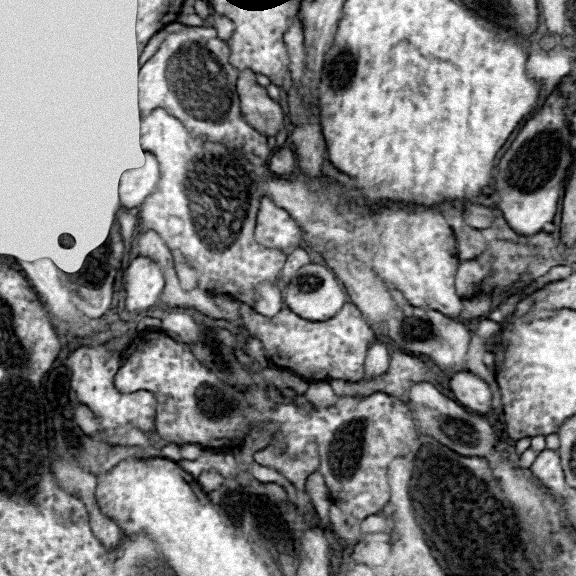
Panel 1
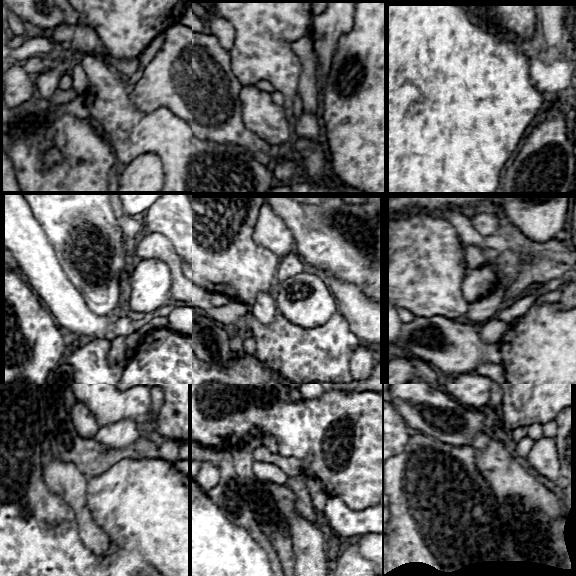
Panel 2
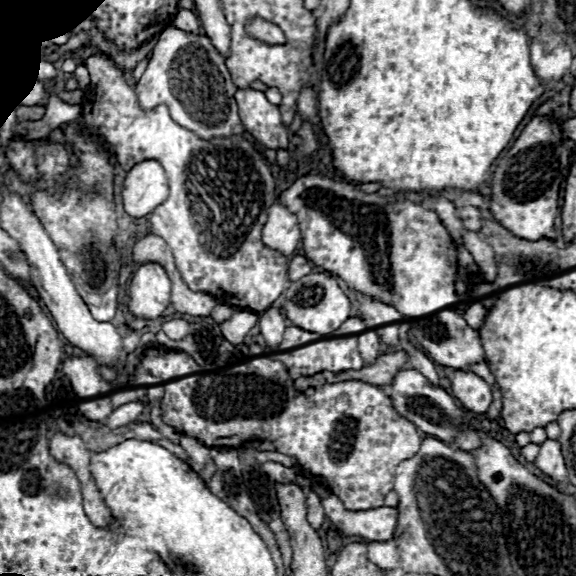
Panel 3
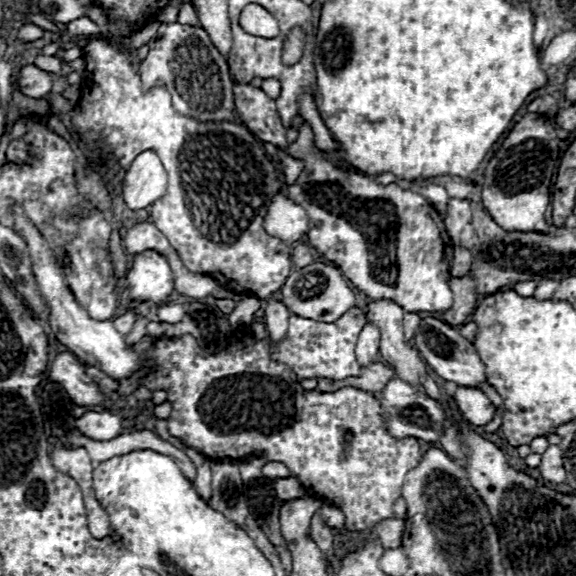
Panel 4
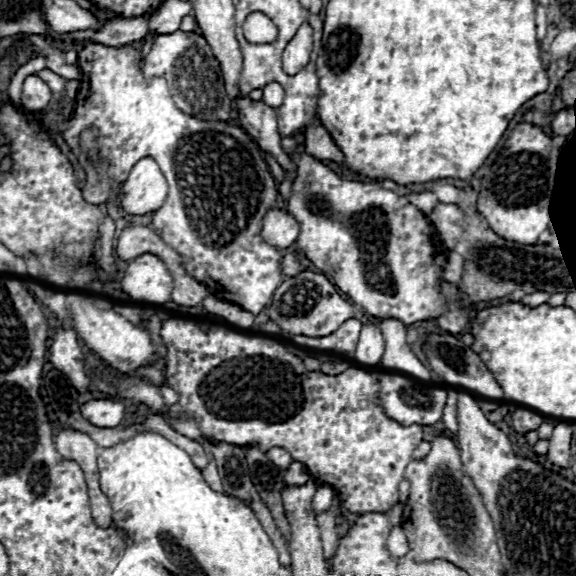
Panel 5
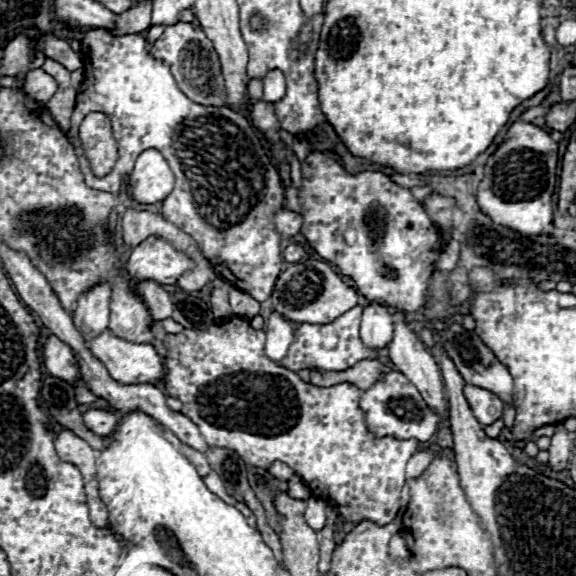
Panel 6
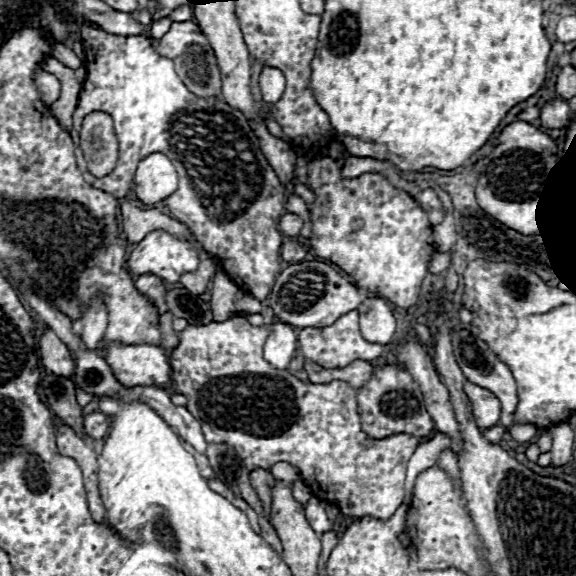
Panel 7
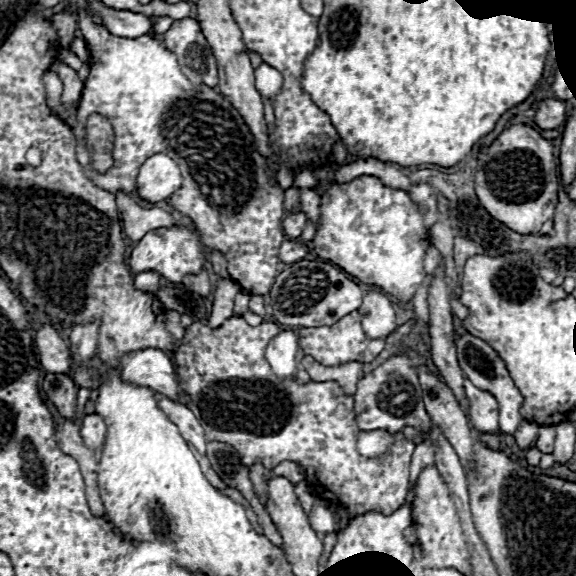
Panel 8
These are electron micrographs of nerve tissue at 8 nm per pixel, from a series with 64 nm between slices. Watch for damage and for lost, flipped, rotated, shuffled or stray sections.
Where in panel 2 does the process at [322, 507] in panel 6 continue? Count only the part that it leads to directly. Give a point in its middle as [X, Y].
[377, 519]

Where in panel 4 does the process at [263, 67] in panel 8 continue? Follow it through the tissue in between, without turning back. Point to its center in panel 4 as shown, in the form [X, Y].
[272, 87]

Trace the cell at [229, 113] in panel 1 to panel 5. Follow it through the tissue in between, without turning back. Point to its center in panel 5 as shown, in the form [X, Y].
[194, 78]

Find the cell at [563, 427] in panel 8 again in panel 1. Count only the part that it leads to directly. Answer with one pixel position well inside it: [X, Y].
[546, 468]

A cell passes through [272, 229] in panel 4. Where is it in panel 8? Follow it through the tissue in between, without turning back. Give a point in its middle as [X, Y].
[294, 225]

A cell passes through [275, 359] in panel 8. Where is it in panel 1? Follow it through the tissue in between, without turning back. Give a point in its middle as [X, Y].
[268, 297]

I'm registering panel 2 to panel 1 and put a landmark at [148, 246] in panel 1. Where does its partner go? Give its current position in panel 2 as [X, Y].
[153, 248]

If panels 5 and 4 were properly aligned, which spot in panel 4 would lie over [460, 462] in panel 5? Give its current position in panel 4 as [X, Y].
[457, 476]

